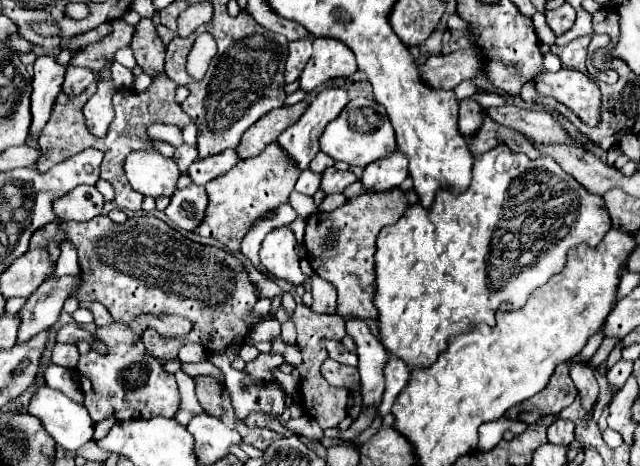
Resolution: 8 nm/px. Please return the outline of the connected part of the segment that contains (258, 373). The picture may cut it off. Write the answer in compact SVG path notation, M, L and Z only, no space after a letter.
M268 352L268 354L260 354L254 362L248 362L246 368L244 368L244 372L258 386L262 386L262 384L276 384L276 386L280 386L280 382L276 380L276 376L274 376L272 370L278 368L278 366L282 366L282 364L284 364L284 358L280 354Z

